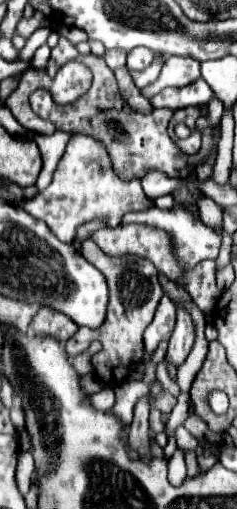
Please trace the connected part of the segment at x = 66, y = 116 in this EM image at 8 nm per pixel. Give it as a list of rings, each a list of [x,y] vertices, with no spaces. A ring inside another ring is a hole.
[[[60,38],[58,46],[52,48],[52,56],[48,60],[46,72],[58,72],[62,68],[62,60],[78,60],[78,62],[82,62],[90,68],[90,72],[92,72],[90,90],[84,96],[80,96],[76,102],[70,102],[70,104],[64,104],[64,106],[56,104],[48,90],[36,90],[30,96],[32,110],[40,118],[50,120],[58,130],[72,132],[72,134],[88,134],[88,136],[94,136],[94,138],[102,140],[108,148],[108,154],[110,154],[112,162],[114,162],[114,168],[124,178],[132,178],[132,176],[142,178],[142,174],[146,174],[148,168],[158,168],[158,170],[162,170],[170,176],[188,176],[190,172],[196,170],[200,160],[208,158],[210,150],[218,146],[220,128],[204,128],[202,131],[202,146],[198,150],[198,154],[186,156],[182,150],[176,148],[176,144],[168,136],[168,122],[174,116],[174,110],[160,108],[160,110],[154,110],[152,114],[132,112],[124,102],[120,102],[114,72],[106,66],[104,58],[94,56],[94,54],[88,54],[88,56],[78,54],[76,48],[66,38]]]

